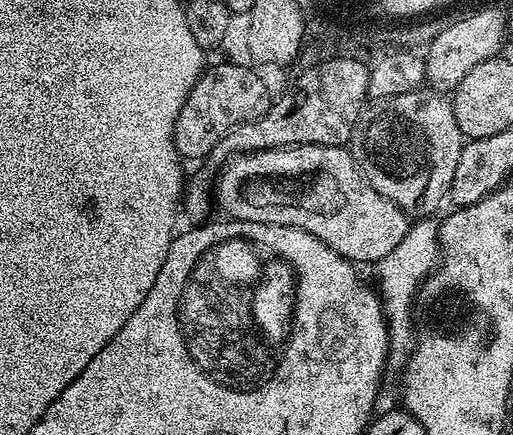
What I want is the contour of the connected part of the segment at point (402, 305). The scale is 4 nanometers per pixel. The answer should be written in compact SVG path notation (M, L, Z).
M421 217L410 226L408 233L403 237L403 241L399 241L399 245L395 245L395 249L391 249L391 253L387 253L387 257L383 257L380 263L376 264L377 283L381 301L385 309L385 318L389 325L390 332L405 331L409 327L409 306L413 303L417 291L422 290L423 284L433 274L439 263L439 223L433 217Z

